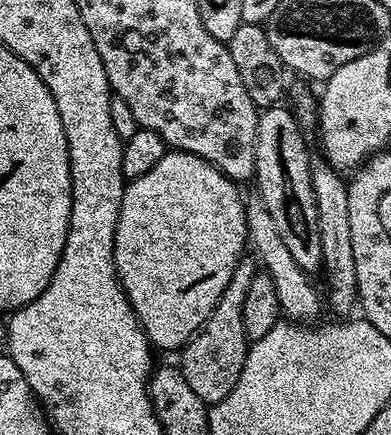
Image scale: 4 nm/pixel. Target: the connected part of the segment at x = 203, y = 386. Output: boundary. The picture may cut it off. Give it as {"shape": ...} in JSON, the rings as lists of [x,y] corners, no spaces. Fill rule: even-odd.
{"shape":[[[243,258],[238,261],[238,265],[232,270],[232,278],[224,294],[216,302],[212,314],[202,323],[202,329],[184,345],[180,352],[182,376],[207,406],[213,406],[228,398],[228,390],[236,386],[236,378],[240,378],[240,370],[244,370],[244,358],[248,347],[242,321],[244,294],[248,290],[248,282],[252,282],[256,271],[255,261],[250,260]]]}

